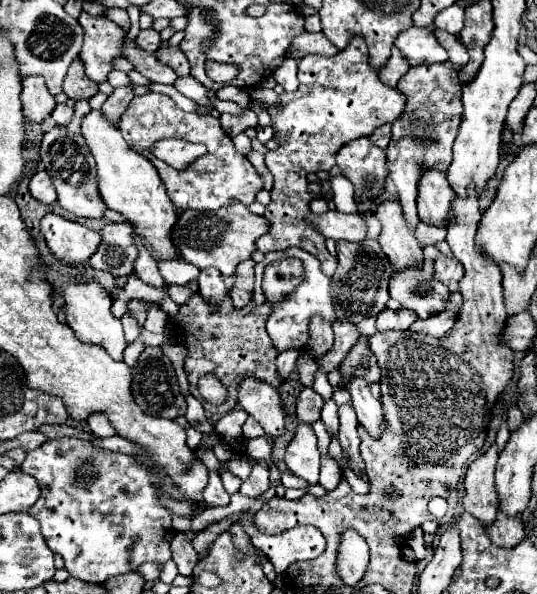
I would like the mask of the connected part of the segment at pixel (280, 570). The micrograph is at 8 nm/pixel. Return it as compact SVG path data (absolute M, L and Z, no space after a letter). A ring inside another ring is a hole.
M248 513L240 515L240 523L254 541L254 547L264 551L278 575L284 575L288 565L296 561L318 557L326 547L326 541L316 527L294 527L280 535L264 535L252 527L252 517Z

